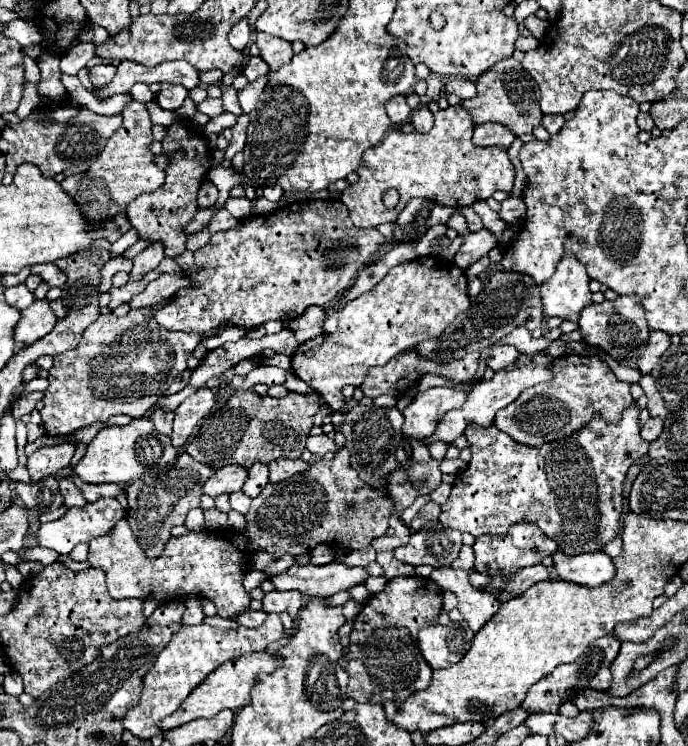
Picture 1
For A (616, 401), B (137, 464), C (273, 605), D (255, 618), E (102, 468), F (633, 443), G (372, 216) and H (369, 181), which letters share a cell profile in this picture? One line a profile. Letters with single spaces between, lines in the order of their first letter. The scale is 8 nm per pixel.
A
B E
C
D
F
G H

